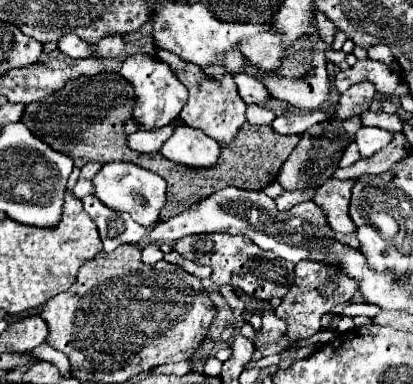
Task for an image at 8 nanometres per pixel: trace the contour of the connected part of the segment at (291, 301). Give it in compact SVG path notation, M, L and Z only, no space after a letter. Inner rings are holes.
M301 261L301 265L295 265L293 287L275 309L275 315L287 321L289 329L285 335L289 339L305 339L321 331L321 317L335 305L347 303L353 293L357 293L357 283L349 281L349 277L341 277L337 269L329 269L329 265L317 265L315 261Z

